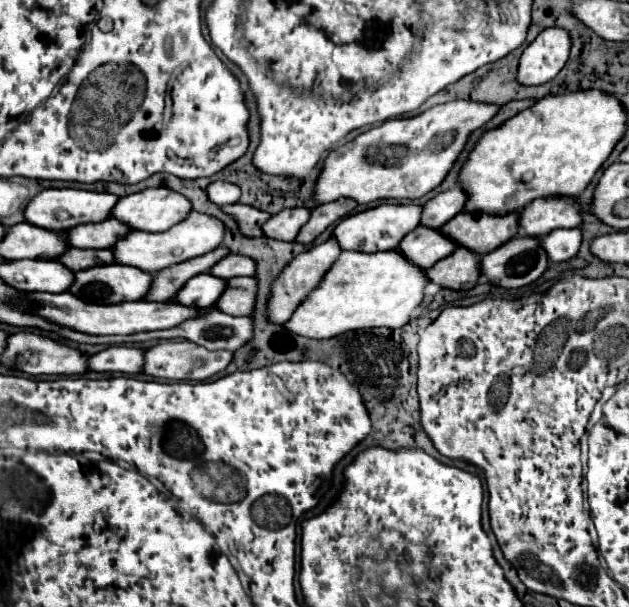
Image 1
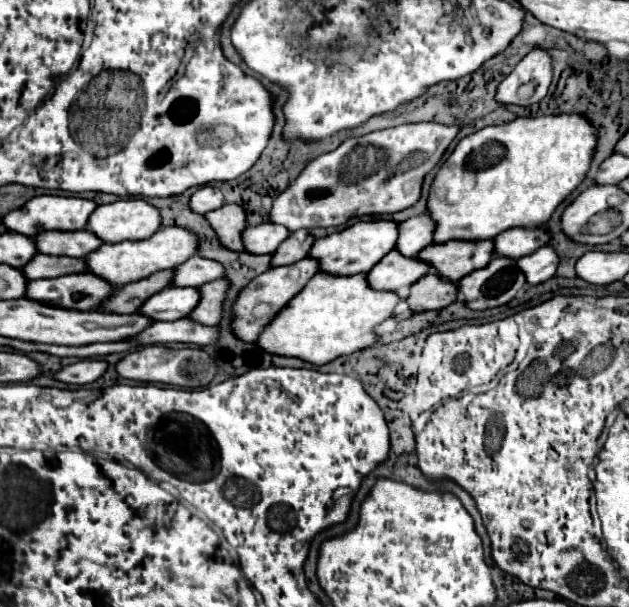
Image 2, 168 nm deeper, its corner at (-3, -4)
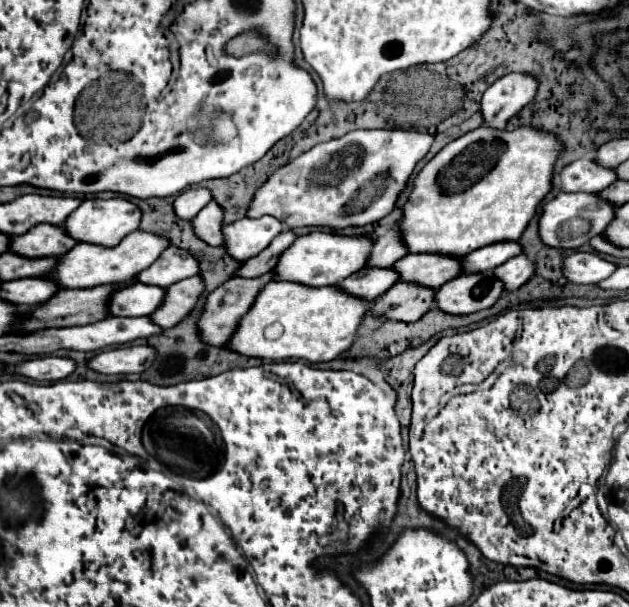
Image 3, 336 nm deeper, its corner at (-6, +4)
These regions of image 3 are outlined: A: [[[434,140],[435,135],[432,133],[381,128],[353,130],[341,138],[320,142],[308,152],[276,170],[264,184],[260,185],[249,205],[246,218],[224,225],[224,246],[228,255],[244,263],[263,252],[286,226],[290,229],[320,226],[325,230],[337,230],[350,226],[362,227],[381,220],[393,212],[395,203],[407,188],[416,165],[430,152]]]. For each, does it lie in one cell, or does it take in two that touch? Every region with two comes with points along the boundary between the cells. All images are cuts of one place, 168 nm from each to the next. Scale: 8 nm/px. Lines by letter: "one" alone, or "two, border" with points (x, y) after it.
A: two, border (247, 217), (261, 217), (268, 214), (278, 219), (285, 226)

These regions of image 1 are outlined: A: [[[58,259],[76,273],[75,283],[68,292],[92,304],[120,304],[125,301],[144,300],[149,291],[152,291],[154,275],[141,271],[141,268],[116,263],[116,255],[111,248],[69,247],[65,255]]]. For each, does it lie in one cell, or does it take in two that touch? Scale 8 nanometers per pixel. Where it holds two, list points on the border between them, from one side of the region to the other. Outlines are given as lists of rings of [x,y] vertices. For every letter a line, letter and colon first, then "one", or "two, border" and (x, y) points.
A: two, border (115, 263), (86, 267), (76, 273)

